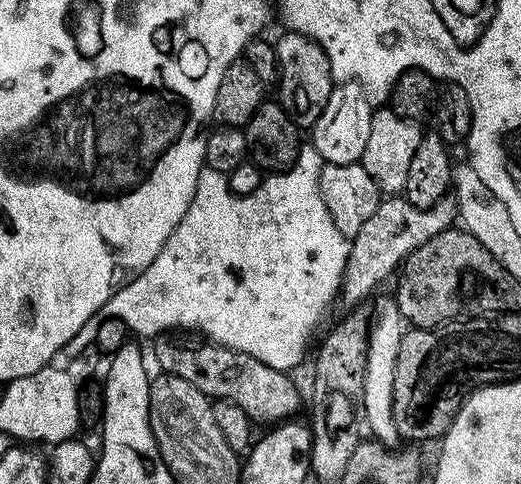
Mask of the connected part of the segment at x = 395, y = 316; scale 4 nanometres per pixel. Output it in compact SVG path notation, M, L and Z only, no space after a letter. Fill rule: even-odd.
M396 299L381 300L377 304L377 316L372 317L369 330L369 345L365 353L365 373L363 374L363 406L365 423L372 439L390 446L398 443L399 437L393 417L393 387L395 386L395 362L399 354L399 342L403 335L403 317L397 309ZM373 431L373 432L372 432Z

